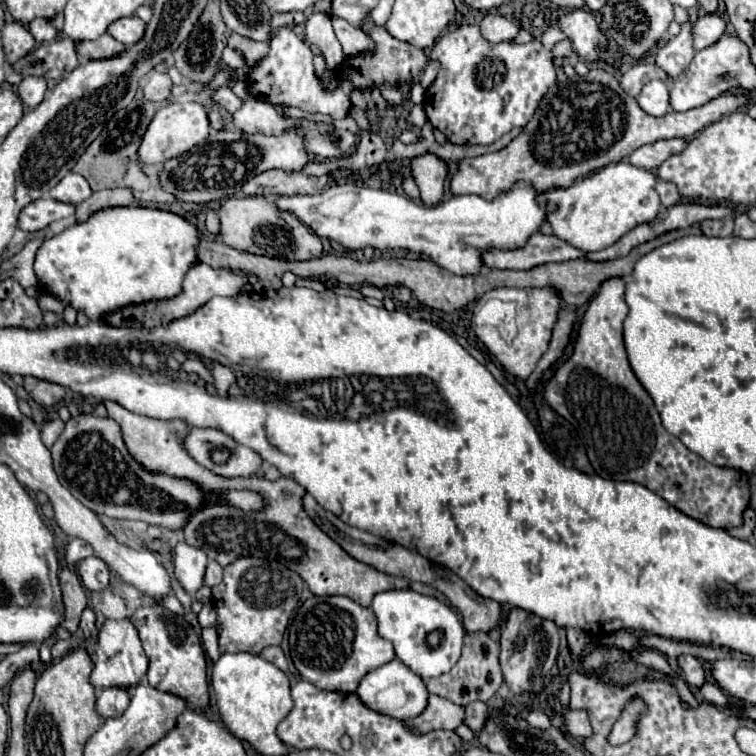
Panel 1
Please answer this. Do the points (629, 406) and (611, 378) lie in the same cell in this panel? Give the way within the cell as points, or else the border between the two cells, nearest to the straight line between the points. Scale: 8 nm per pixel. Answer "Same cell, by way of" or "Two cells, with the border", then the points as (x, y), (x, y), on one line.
Same cell, by way of (616, 395)

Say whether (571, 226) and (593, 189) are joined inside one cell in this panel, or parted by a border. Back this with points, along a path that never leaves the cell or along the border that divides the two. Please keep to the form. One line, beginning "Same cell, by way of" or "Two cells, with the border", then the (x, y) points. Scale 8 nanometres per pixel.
Same cell, by way of (579, 209)

